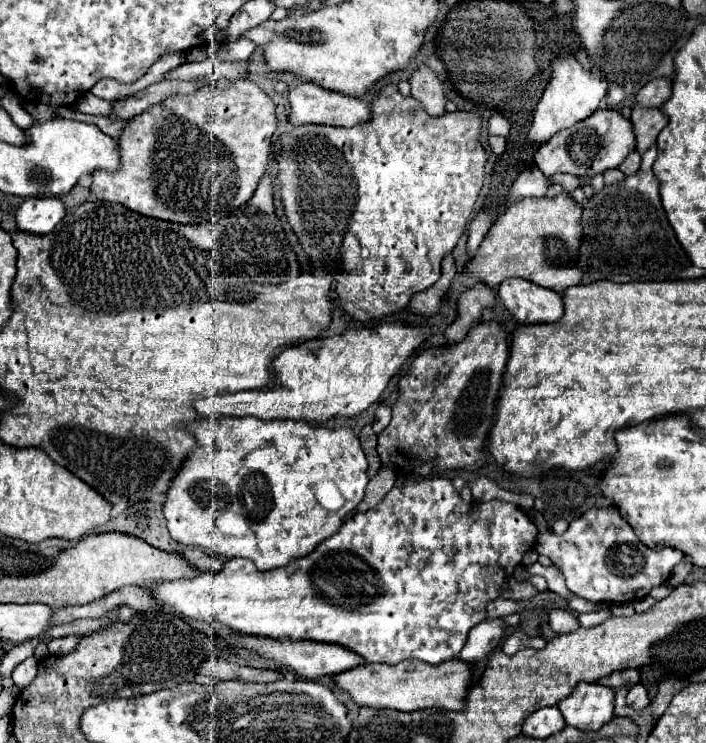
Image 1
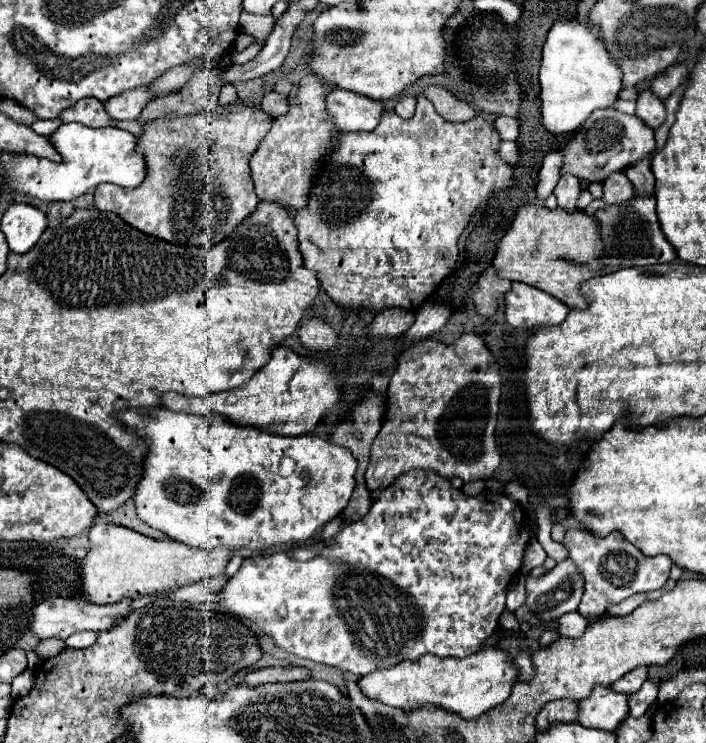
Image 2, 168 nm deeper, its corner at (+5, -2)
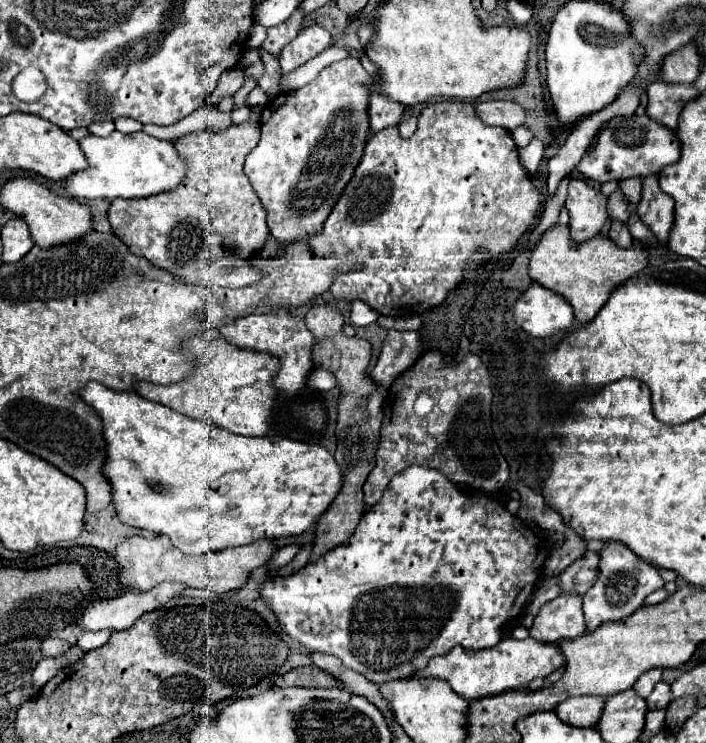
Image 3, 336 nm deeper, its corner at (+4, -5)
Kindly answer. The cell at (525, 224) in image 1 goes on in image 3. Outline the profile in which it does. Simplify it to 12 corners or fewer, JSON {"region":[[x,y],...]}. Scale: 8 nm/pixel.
{"region":[[567,225],[535,245],[529,275],[593,321],[649,263],[609,237],[577,245]]}

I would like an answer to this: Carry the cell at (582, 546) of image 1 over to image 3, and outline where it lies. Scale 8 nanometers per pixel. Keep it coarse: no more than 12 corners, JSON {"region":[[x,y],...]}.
{"region":[[607,541],[585,593],[587,631],[643,607],[665,581],[629,547]]}

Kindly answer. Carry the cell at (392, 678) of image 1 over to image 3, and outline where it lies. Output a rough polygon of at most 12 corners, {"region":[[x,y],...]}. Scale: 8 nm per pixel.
{"region":[[457,645],[419,677],[471,699],[523,689],[565,665],[559,645]]}

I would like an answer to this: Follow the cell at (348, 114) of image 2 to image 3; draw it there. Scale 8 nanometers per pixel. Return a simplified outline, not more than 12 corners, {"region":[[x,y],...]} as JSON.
{"region":[[373,91],[371,131],[397,127],[405,105]]}

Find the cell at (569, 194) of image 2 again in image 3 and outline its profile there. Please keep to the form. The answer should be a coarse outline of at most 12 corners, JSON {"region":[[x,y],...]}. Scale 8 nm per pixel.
{"region":[[571,179],[565,207],[575,243],[609,219],[607,197]]}

